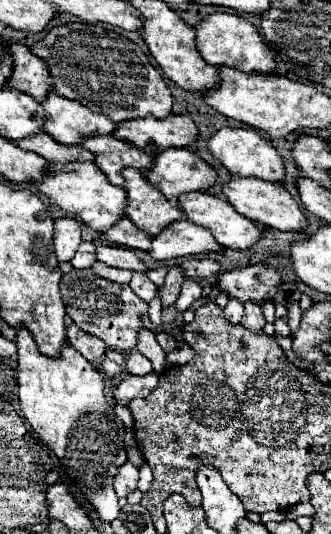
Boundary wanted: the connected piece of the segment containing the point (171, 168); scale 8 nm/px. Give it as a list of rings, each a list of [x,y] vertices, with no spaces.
[[[168,148],[154,158],[154,166],[144,172],[150,186],[160,190],[168,200],[176,200],[184,192],[208,190],[216,182],[216,172],[210,168],[200,156],[190,152],[188,148]]]

